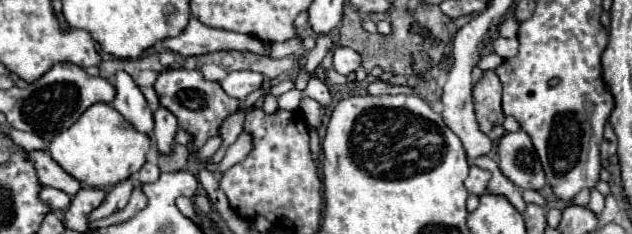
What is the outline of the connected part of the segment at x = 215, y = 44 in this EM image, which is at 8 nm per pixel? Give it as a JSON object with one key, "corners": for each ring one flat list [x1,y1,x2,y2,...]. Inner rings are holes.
{"corners":[[190,18,190,24,180,36,166,38,164,46,182,54,182,56,198,56,208,52,222,52,222,50,236,50,236,52,250,52,256,56,268,56,270,46,258,40,252,34,240,34,230,30,218,30,204,26,198,18]]}

